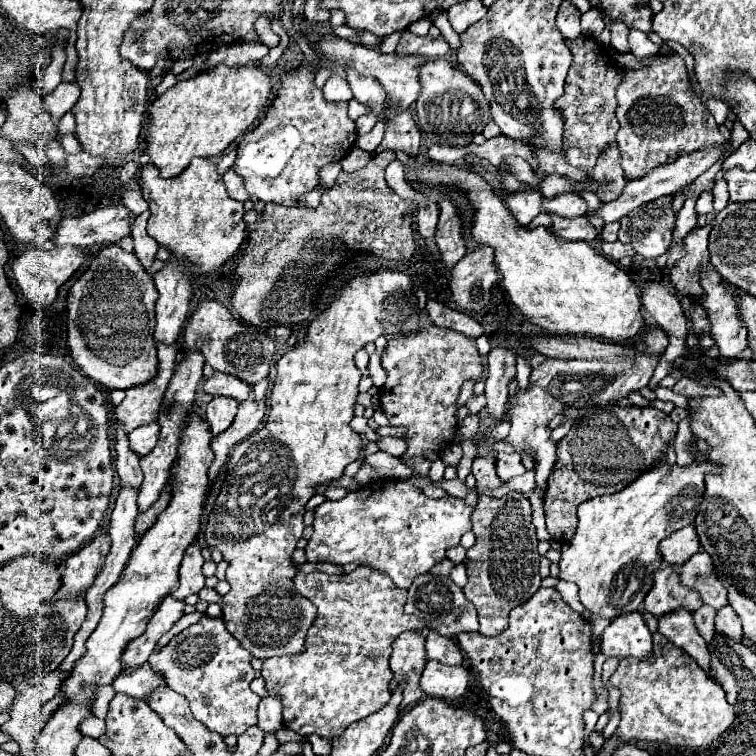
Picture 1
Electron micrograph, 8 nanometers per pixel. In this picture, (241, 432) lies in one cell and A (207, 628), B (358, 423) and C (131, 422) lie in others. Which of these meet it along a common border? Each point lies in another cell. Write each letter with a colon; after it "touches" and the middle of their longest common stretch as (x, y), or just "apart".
A: apart
B: apart
C: apart

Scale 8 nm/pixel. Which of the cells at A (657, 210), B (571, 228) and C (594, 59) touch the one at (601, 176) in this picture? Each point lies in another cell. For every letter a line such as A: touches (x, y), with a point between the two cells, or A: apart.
A: apart
B: apart
C: touches (599, 155)

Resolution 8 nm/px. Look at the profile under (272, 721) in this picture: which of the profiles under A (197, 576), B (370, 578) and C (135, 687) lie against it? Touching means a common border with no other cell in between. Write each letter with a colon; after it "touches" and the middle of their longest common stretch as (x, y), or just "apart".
A: apart
B: touches (281, 706)
C: apart

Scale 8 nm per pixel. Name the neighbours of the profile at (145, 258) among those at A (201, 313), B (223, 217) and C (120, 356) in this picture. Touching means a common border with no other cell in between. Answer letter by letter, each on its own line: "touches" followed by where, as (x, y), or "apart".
A: apart
B: touches (147, 231)
C: touches (139, 261)

